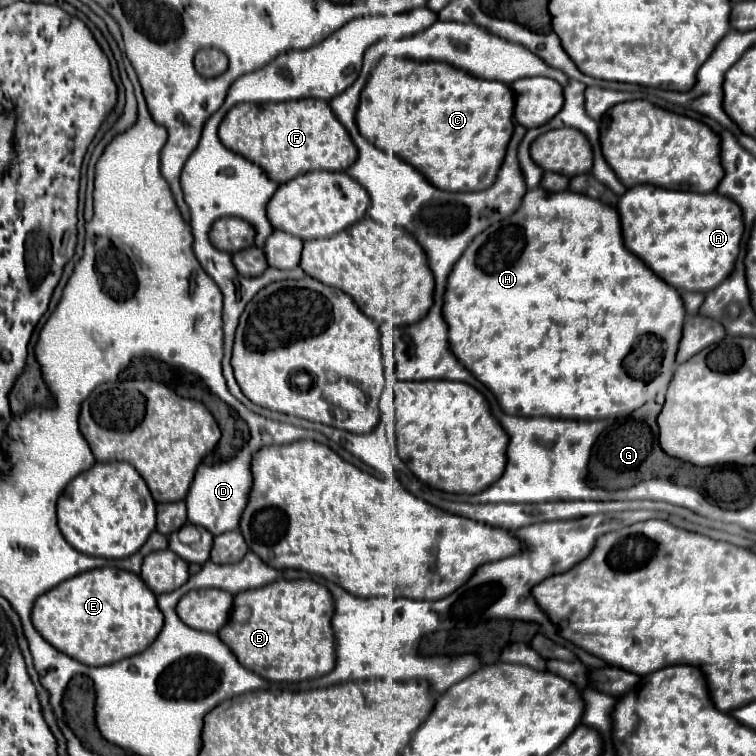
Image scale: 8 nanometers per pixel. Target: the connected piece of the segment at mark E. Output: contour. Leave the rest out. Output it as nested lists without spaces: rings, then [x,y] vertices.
[[[102,567],[84,571],[40,595],[32,609],[32,623],[50,645],[76,661],[84,665],[110,665],[152,645],[162,631],[164,615],[156,595],[144,585],[140,575]]]

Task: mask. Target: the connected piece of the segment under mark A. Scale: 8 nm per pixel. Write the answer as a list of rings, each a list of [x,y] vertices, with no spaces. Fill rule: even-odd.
[[[636,185],[620,199],[618,213],[628,251],[640,257],[674,289],[708,293],[732,273],[740,253],[744,217],[740,205],[730,197]]]

